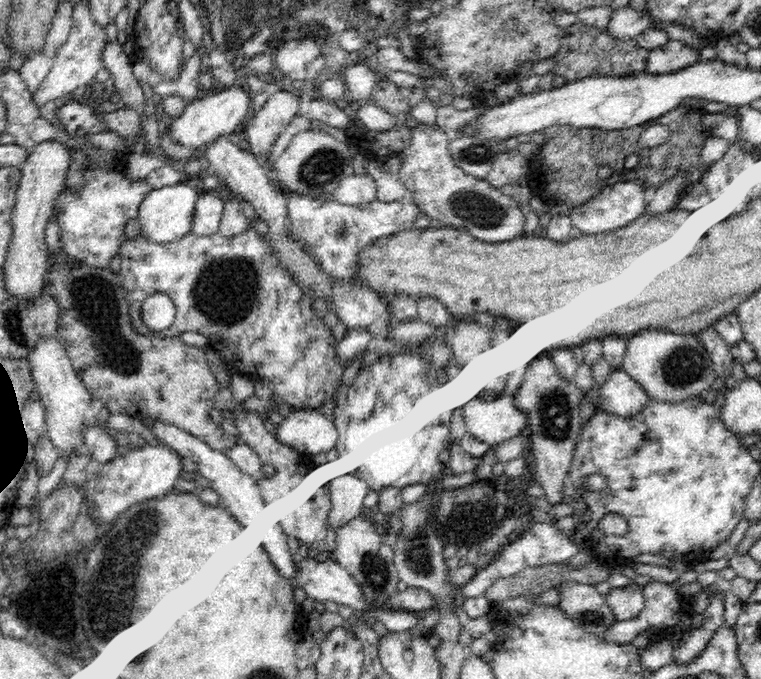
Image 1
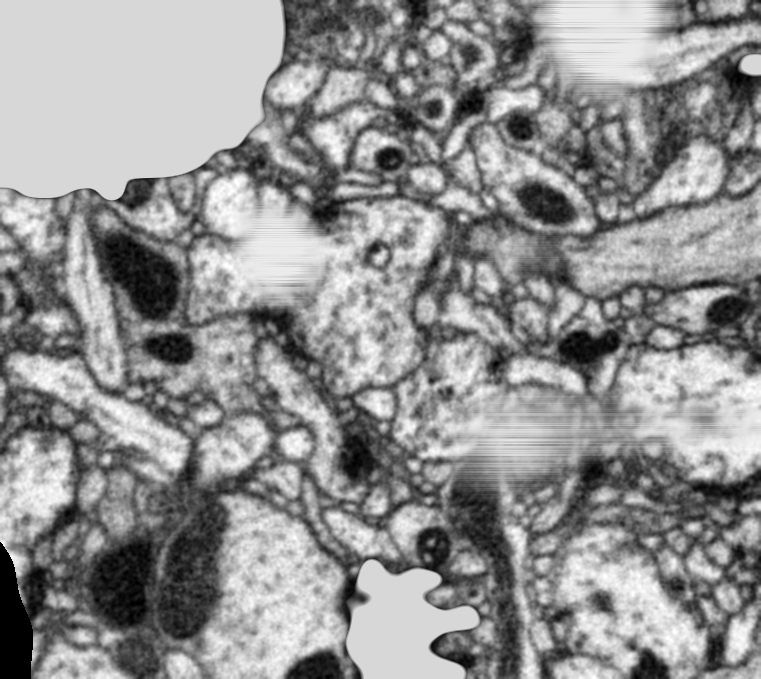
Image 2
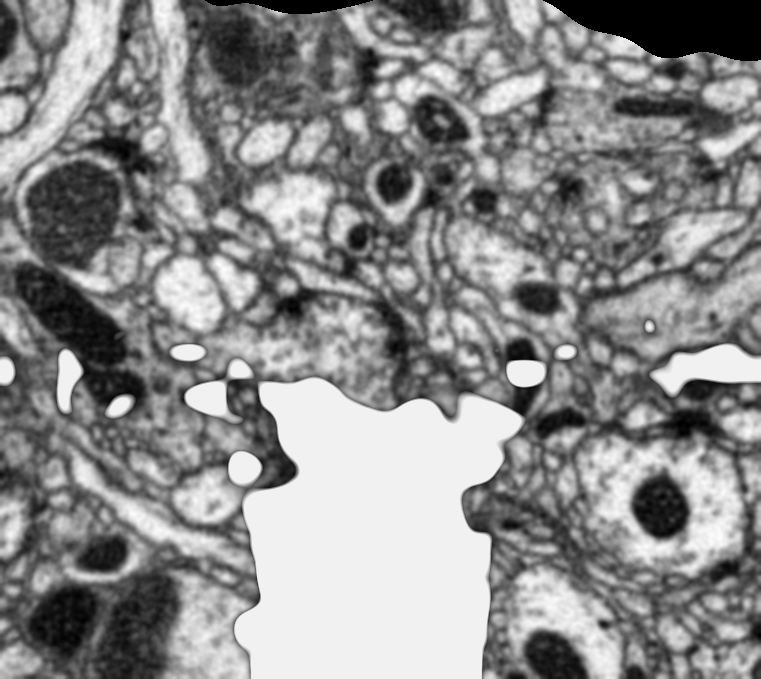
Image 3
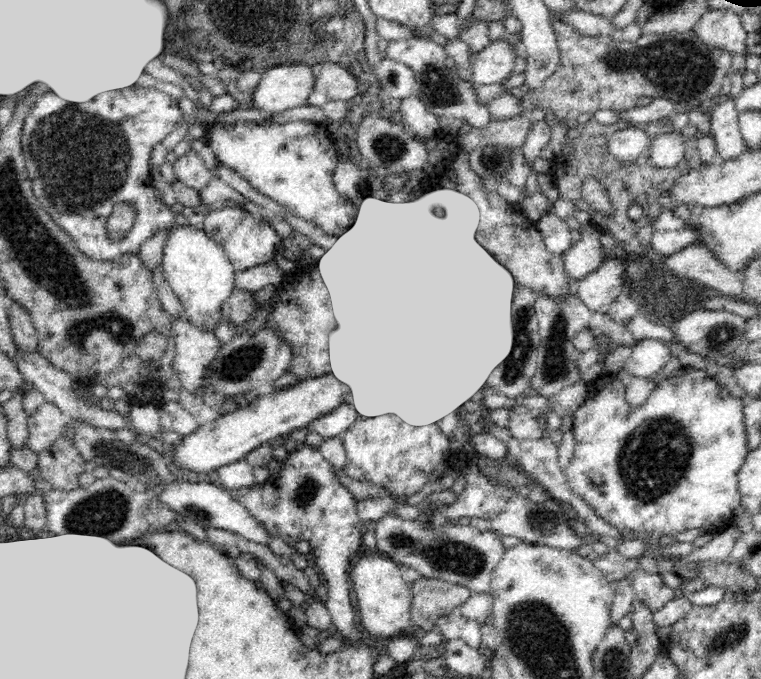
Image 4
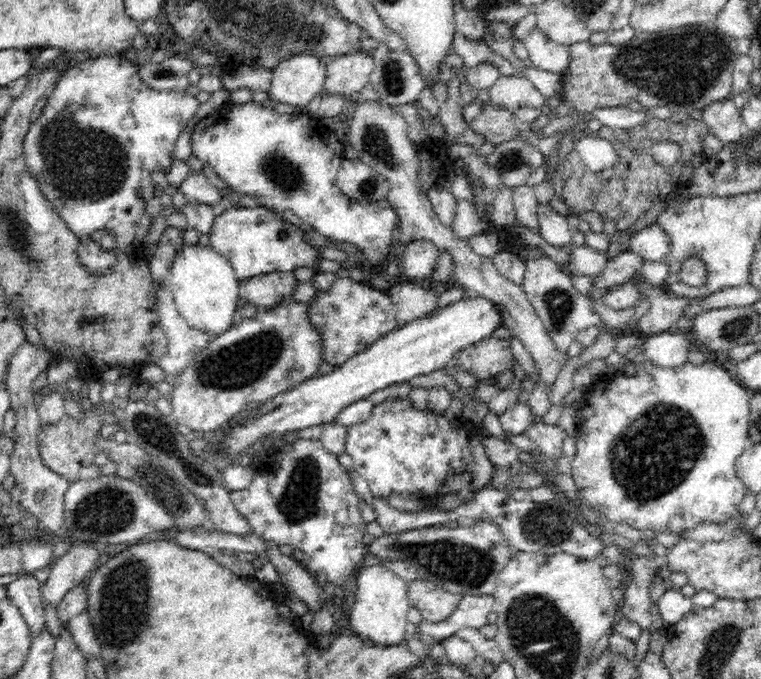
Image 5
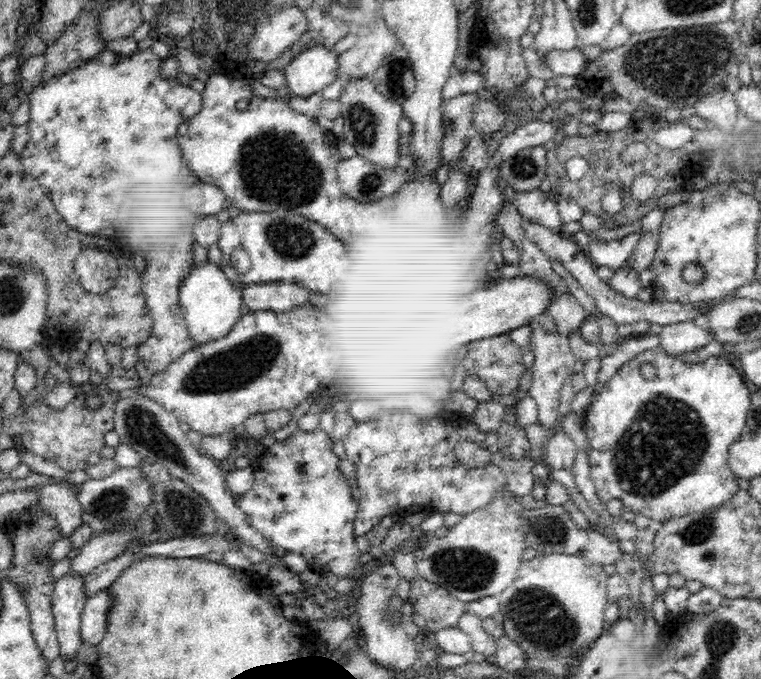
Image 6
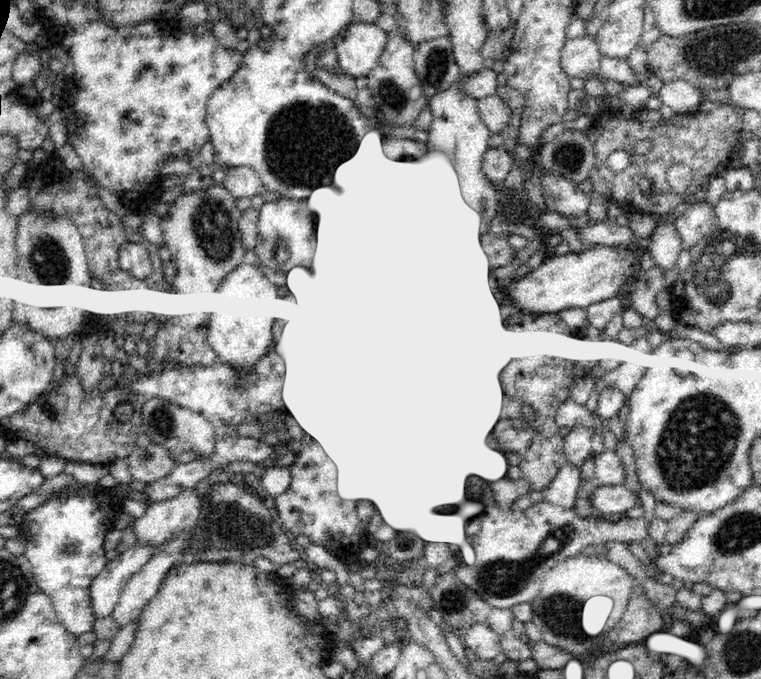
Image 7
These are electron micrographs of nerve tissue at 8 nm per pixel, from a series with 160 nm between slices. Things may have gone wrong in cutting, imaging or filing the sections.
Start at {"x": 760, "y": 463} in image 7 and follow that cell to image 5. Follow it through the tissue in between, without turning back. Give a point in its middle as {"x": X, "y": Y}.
{"x": 754, "y": 467}

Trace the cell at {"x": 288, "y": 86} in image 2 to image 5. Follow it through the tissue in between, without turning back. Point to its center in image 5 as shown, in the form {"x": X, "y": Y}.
{"x": 298, "y": 82}

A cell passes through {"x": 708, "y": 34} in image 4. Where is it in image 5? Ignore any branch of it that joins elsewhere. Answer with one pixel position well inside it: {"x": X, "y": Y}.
{"x": 735, "y": 22}

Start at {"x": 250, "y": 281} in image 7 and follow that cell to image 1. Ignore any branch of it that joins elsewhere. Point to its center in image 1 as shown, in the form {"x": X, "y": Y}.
{"x": 167, "y": 214}

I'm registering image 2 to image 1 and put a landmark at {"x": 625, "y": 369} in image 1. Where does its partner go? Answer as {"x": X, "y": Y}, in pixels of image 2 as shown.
{"x": 657, "y": 322}

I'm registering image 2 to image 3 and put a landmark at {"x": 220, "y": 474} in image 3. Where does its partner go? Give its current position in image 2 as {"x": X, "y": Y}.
{"x": 261, "y": 406}

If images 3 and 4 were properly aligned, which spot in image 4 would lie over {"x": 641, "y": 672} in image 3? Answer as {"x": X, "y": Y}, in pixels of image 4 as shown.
{"x": 620, "y": 636}

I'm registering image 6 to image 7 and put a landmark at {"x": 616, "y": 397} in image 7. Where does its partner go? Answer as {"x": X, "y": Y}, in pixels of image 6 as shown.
{"x": 585, "y": 392}

